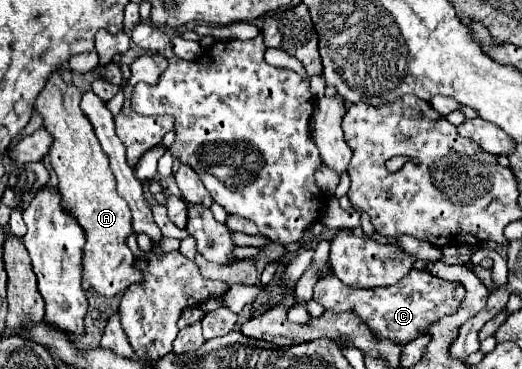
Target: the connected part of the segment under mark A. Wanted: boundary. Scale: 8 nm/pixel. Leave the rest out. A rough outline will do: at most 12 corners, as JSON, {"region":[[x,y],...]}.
{"region":[[51,73],[35,99],[61,205],[85,231],[83,283],[143,281],[127,203],[83,91]]}

